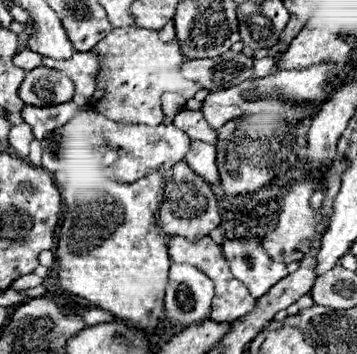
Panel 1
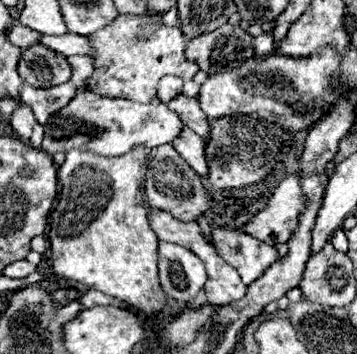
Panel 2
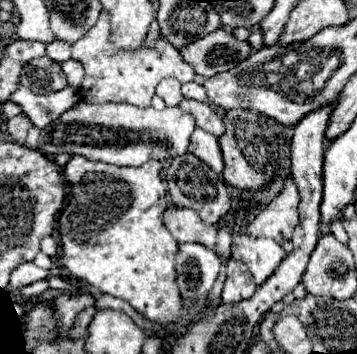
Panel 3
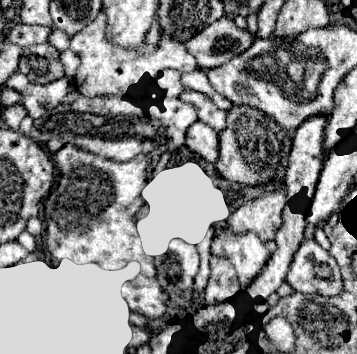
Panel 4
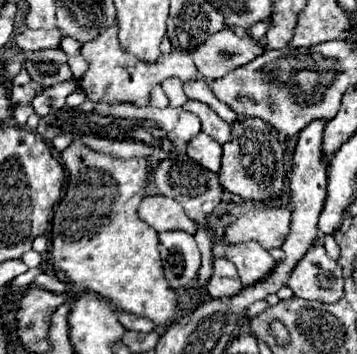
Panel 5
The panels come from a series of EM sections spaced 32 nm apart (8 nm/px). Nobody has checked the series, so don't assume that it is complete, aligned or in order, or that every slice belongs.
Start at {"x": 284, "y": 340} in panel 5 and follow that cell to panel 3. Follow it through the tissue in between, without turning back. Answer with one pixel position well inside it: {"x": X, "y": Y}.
{"x": 294, "y": 341}

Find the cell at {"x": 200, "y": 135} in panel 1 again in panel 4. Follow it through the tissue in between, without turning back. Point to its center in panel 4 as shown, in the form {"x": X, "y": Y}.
{"x": 207, "y": 111}

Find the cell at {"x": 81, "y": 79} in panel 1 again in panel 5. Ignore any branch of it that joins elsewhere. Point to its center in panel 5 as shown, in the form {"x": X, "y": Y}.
{"x": 79, "y": 65}

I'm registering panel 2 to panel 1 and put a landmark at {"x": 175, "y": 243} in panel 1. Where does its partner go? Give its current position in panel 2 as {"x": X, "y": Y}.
{"x": 161, "y": 221}

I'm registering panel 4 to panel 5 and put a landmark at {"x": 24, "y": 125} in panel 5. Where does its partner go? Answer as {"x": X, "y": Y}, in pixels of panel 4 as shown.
{"x": 18, "y": 129}

